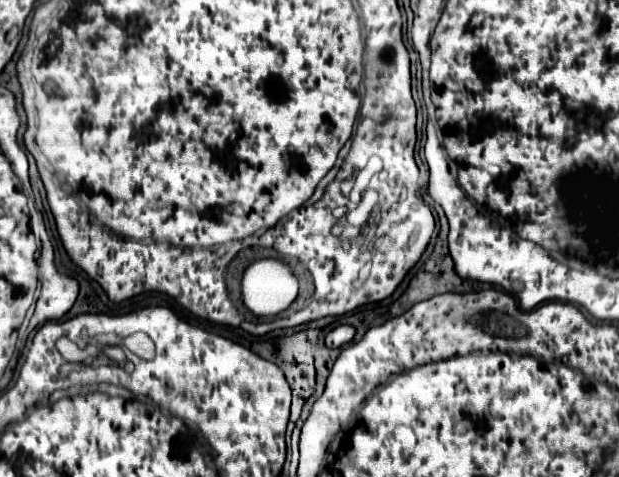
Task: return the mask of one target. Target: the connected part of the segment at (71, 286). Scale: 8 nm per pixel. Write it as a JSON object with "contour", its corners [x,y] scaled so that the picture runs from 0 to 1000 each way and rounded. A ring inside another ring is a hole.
{"contour":[[[79,499],[66,503],[66,528],[63,537],[63,591],[66,591],[66,616],[57,637],[57,654],[47,679],[69,679],[79,671],[102,667],[128,612],[124,587],[115,587],[111,579],[102,579],[92,570],[87,547],[87,524]]]}

